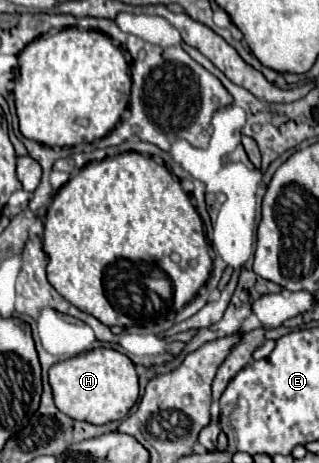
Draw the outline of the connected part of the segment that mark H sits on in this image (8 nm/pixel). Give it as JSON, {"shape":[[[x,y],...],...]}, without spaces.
{"shape":[[[112,347],[92,349],[78,357],[60,361],[48,371],[50,387],[56,407],[72,419],[104,425],[108,421],[124,419],[128,409],[138,401],[138,375],[134,363]]]}

